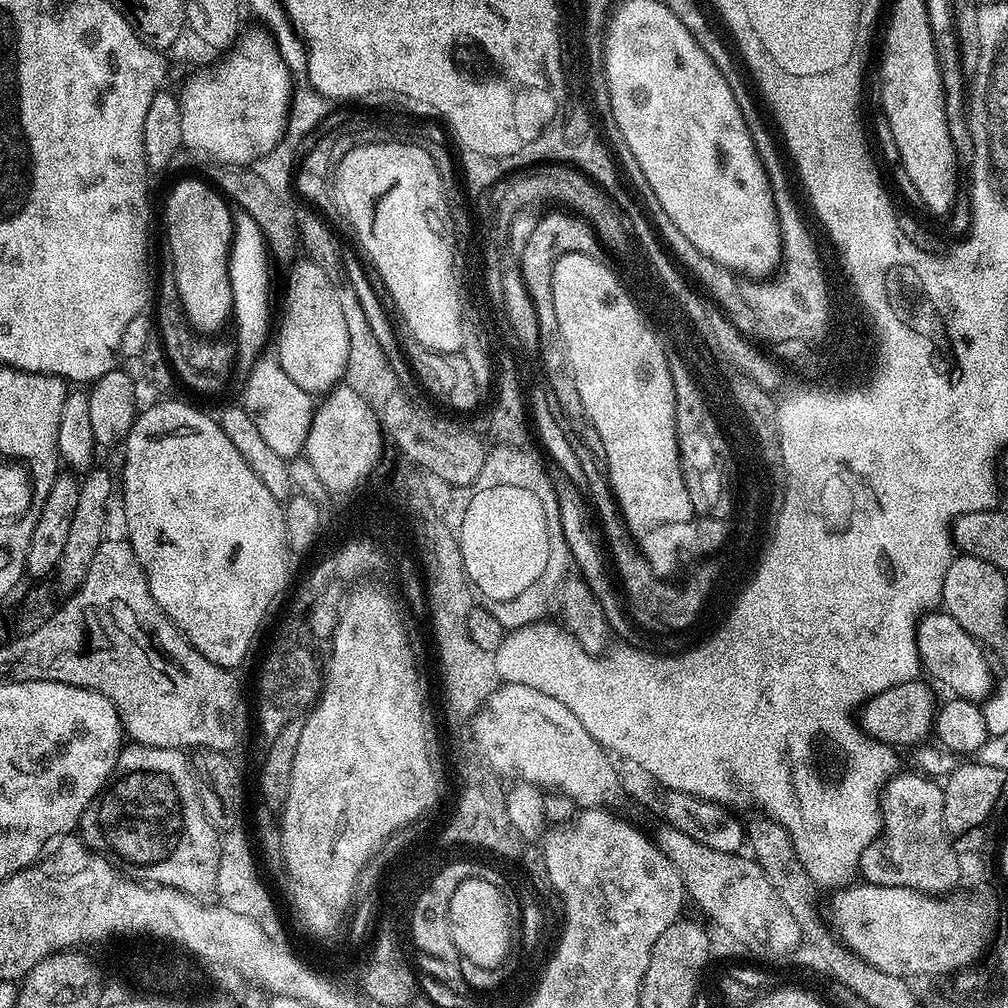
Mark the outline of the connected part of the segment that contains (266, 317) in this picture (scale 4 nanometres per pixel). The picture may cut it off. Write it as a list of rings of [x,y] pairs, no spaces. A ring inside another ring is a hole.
[[[239,210],[232,212],[232,247],[228,251],[228,277],[232,291],[232,316],[236,320],[237,353],[259,353],[264,343],[269,343],[268,323],[273,323],[274,312],[268,309],[268,256],[264,231],[258,226],[250,214]],[[240,351],[240,352],[239,352]]]

